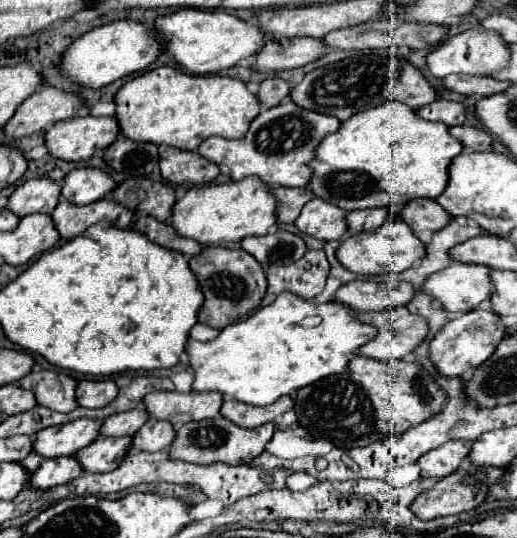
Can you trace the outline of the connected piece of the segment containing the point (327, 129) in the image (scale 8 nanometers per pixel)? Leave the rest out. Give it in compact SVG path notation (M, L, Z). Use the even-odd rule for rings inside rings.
M286 99L286 103L262 111L250 123L244 139L210 137L202 143L202 147L198 147L198 151L210 161L230 167L232 181L258 175L270 187L308 187L314 175L308 163L316 159L316 147L326 135L336 133L340 125L342 123L330 115L320 115L316 111L298 107L292 103L292 99Z

